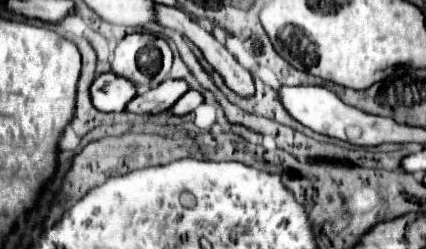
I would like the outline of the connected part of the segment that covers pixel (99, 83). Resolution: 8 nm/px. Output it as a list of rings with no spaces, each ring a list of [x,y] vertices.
[[[113,72],[99,74],[91,84],[93,106],[101,112],[123,112],[125,106],[137,96],[139,86]]]

